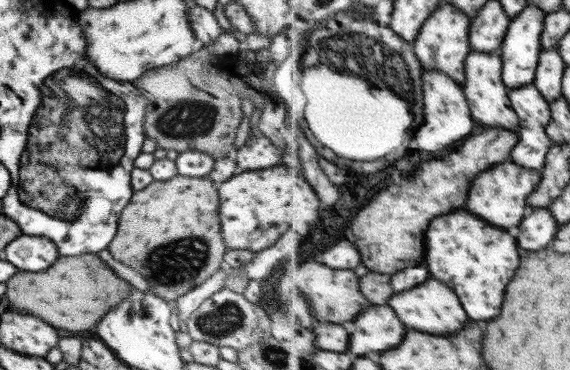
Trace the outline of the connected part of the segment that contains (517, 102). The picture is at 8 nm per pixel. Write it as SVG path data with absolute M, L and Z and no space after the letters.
M534 84L511 89L510 98L512 108L516 110L520 120L520 129L518 131L520 142L512 151L510 160L524 169L543 171L547 164L548 151L554 145L547 134L547 127L551 125L552 121L551 104L544 99L544 96Z

